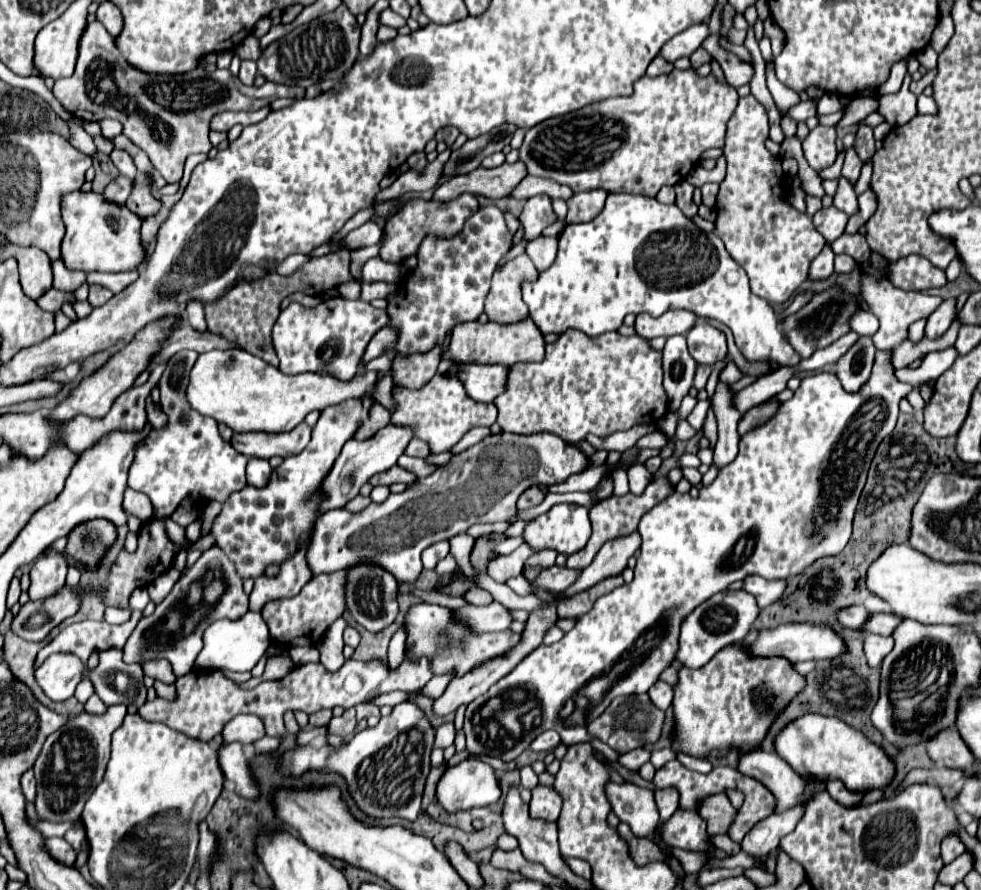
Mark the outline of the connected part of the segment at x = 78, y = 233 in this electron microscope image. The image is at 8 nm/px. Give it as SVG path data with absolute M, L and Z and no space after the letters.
M76 190L62 196L60 208L66 226L66 234L60 244L60 258L68 270L128 272L136 270L144 260L144 248L140 244L142 218L132 214L126 206L110 204L96 192Z

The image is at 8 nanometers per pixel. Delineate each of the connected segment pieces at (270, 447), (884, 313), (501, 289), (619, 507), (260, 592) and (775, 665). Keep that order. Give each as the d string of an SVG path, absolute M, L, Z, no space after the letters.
M298 424L292 432L282 434L262 434L262 432L246 432L246 434L232 434L232 446L246 456L270 460L272 456L292 456L302 452L302 448L310 442L310 426Z
M862 272L862 280L860 280L860 296L870 304L874 316L880 320L880 328L878 332L872 336L876 350L888 350L892 346L902 344L908 338L908 326L920 318L928 318L932 314L932 310L943 302L942 298L936 296L928 296L922 292L906 292L900 290L896 286L892 286L886 278L872 278L866 272Z
M522 254L510 260L502 270L492 276L492 286L486 296L486 314L492 322L512 324L528 316L528 308L520 294L520 282L536 280L538 270L532 260Z
M656 478L656 480L652 480L652 482L648 484L648 488L644 490L642 496L634 496L634 494L630 494L630 492L628 492L626 496L610 496L610 498L602 500L600 504L596 504L594 508L590 508L588 516L590 516L590 524L592 524L592 538L590 538L590 542L586 544L586 548L582 548L580 552L568 556L568 560L566 560L564 566L570 568L570 570L584 570L584 568L594 560L594 556L598 554L598 550L602 548L604 542L632 534L632 532L638 528L640 518L642 518L652 506L656 506L658 502L662 502L670 492L672 492L672 486L668 484L668 480L666 480L666 478Z
M312 532L308 534L306 542L300 544L300 548L280 564L278 576L258 576L254 580L254 587L249 595L249 609L253 612L260 612L263 606L271 600L278 598L292 598L296 596L306 582L312 578L312 570L306 562L306 550L312 540Z
M728 646L720 650L708 664L698 670L682 668L678 672L678 686L674 686L674 750L698 758L718 758L728 752L728 746L734 746L736 752L750 750L760 744L766 736L770 724L778 712L804 688L804 678L792 670L792 664L786 658L750 658L742 646Z

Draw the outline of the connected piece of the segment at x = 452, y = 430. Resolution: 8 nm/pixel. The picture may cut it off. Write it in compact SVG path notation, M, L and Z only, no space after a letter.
M436 374L422 390L404 390L394 388L394 396L398 400L398 410L392 414L392 424L412 426L416 438L430 444L432 454L448 452L470 428L474 426L492 426L496 422L496 406L476 402L466 396L464 386L452 378Z

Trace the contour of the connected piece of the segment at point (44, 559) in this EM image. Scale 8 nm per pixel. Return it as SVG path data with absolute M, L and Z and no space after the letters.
M46 548L40 558L36 558L30 578L30 600L44 600L52 594L56 594L64 582L66 582L66 570L68 562L62 552L56 552L52 548Z

